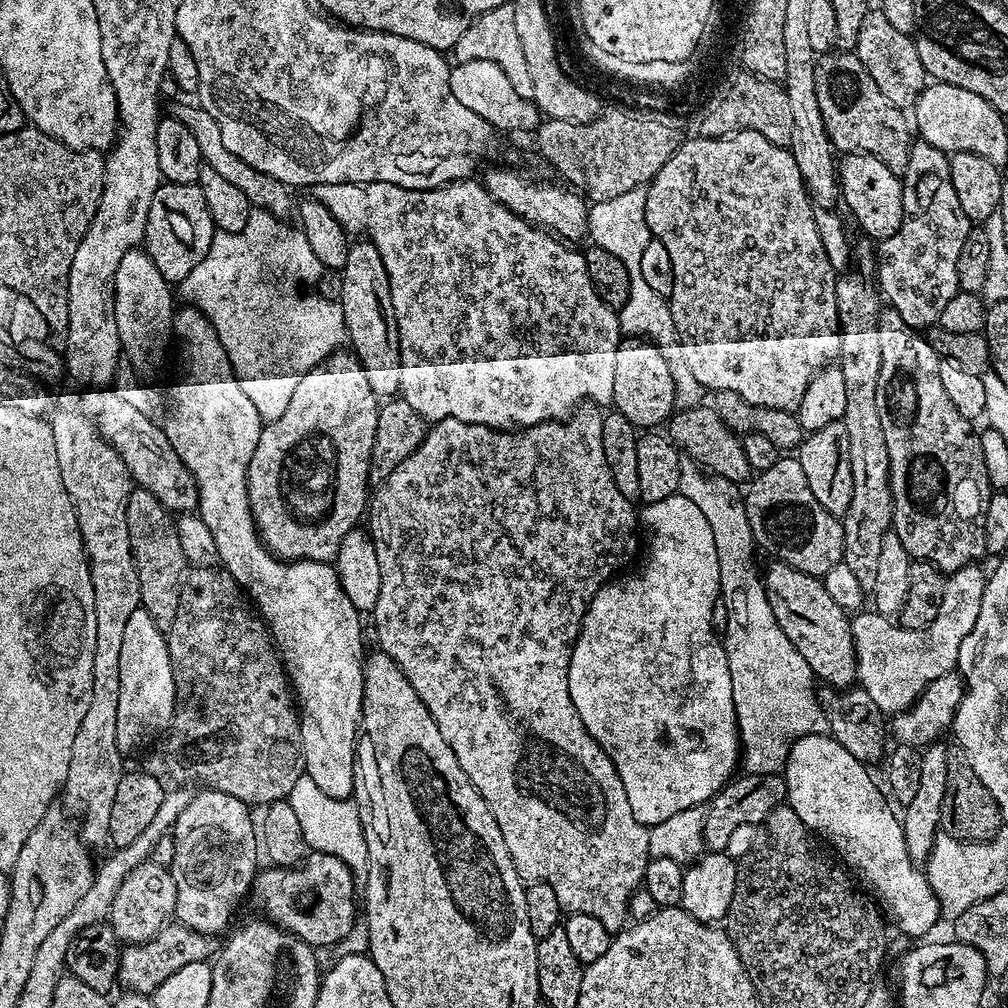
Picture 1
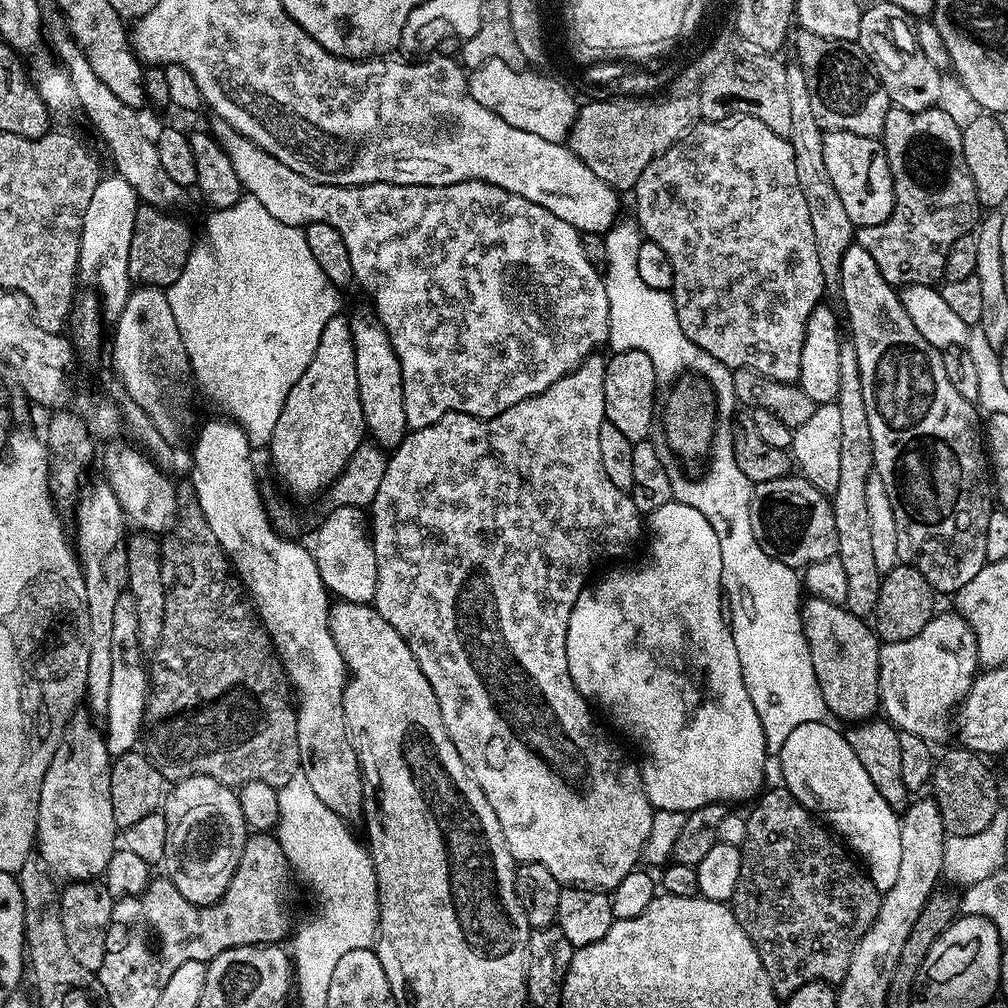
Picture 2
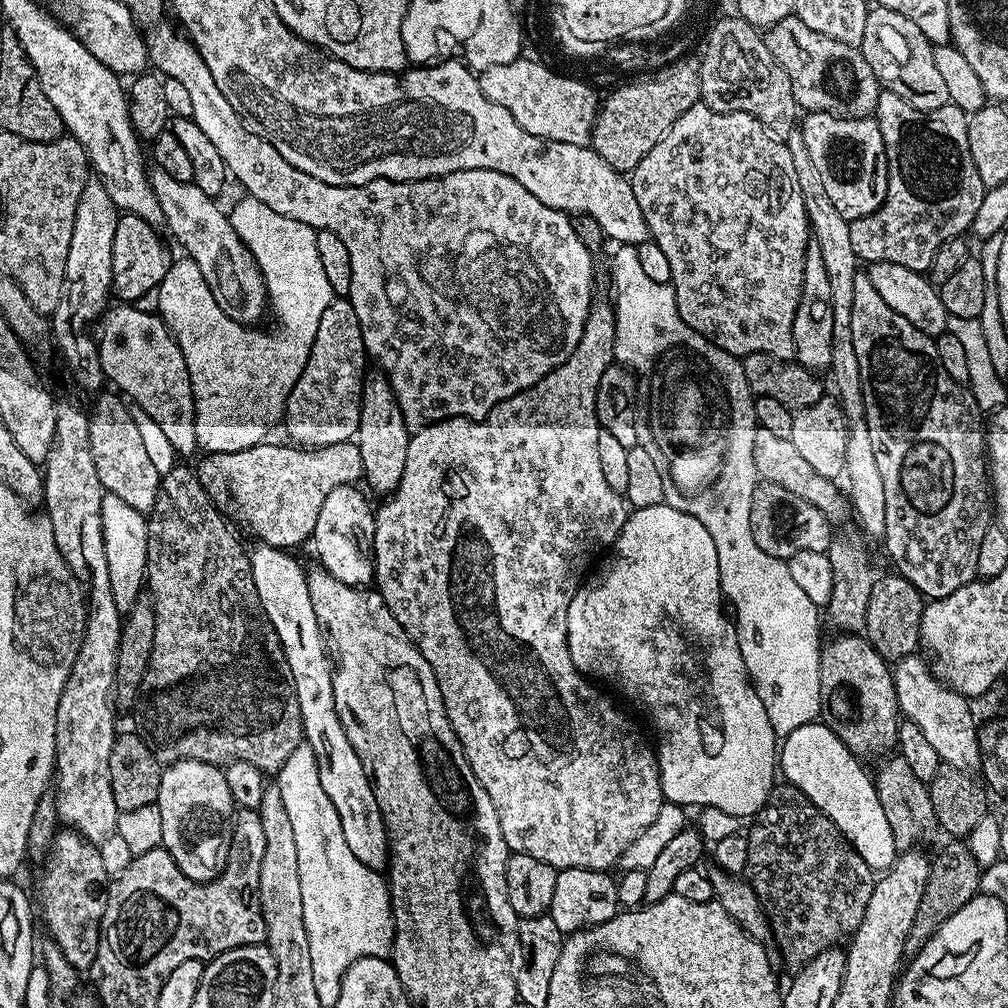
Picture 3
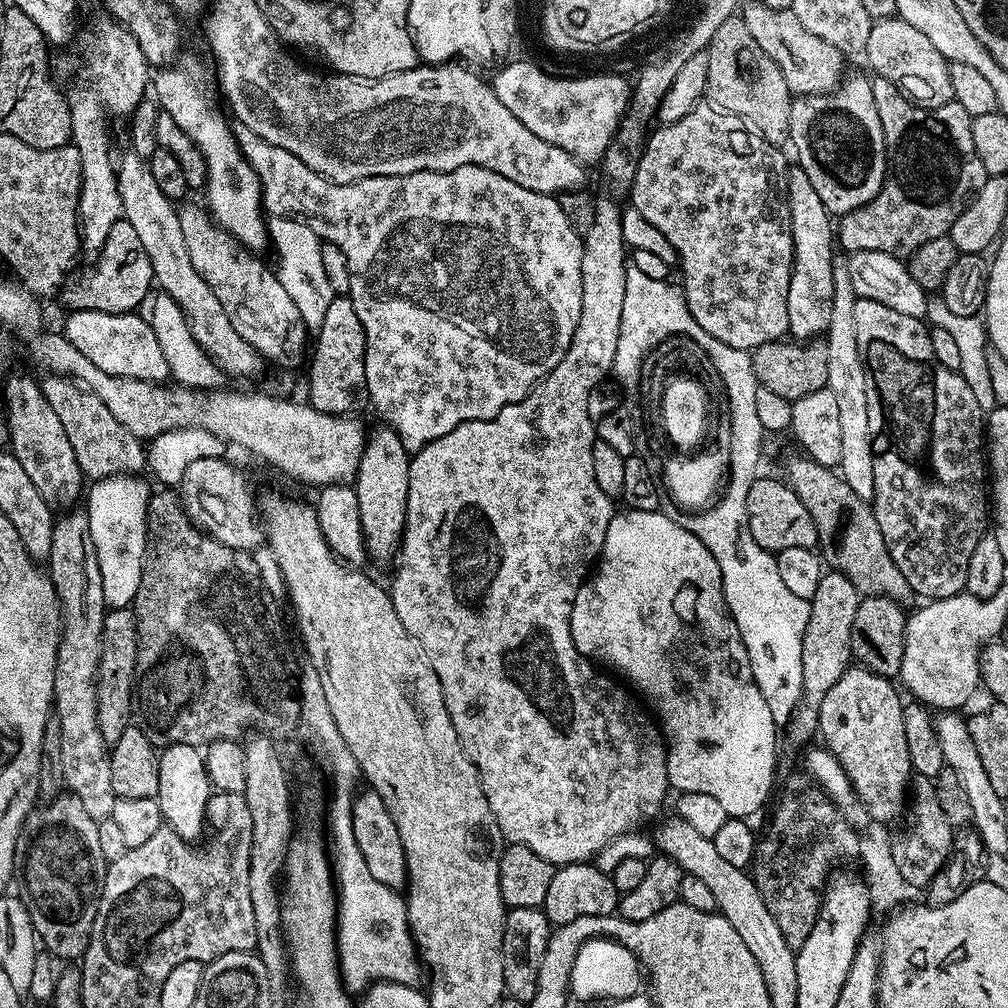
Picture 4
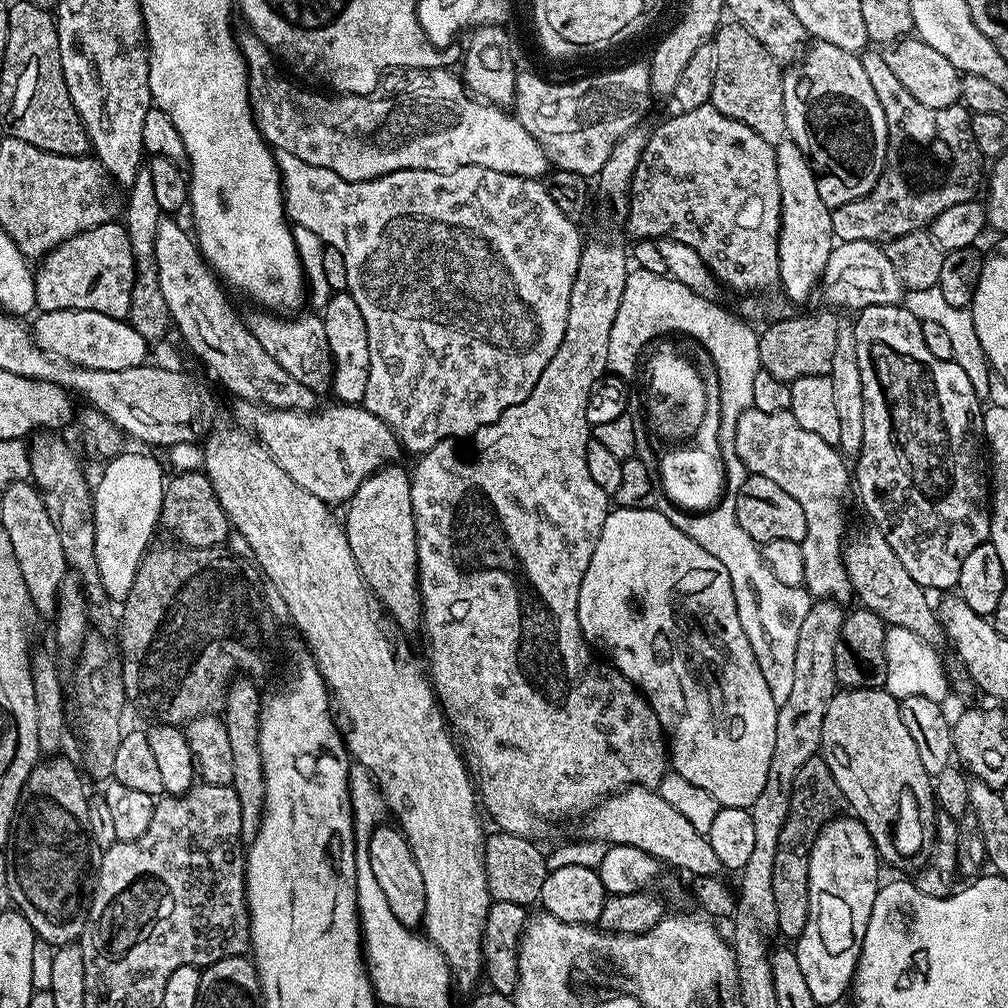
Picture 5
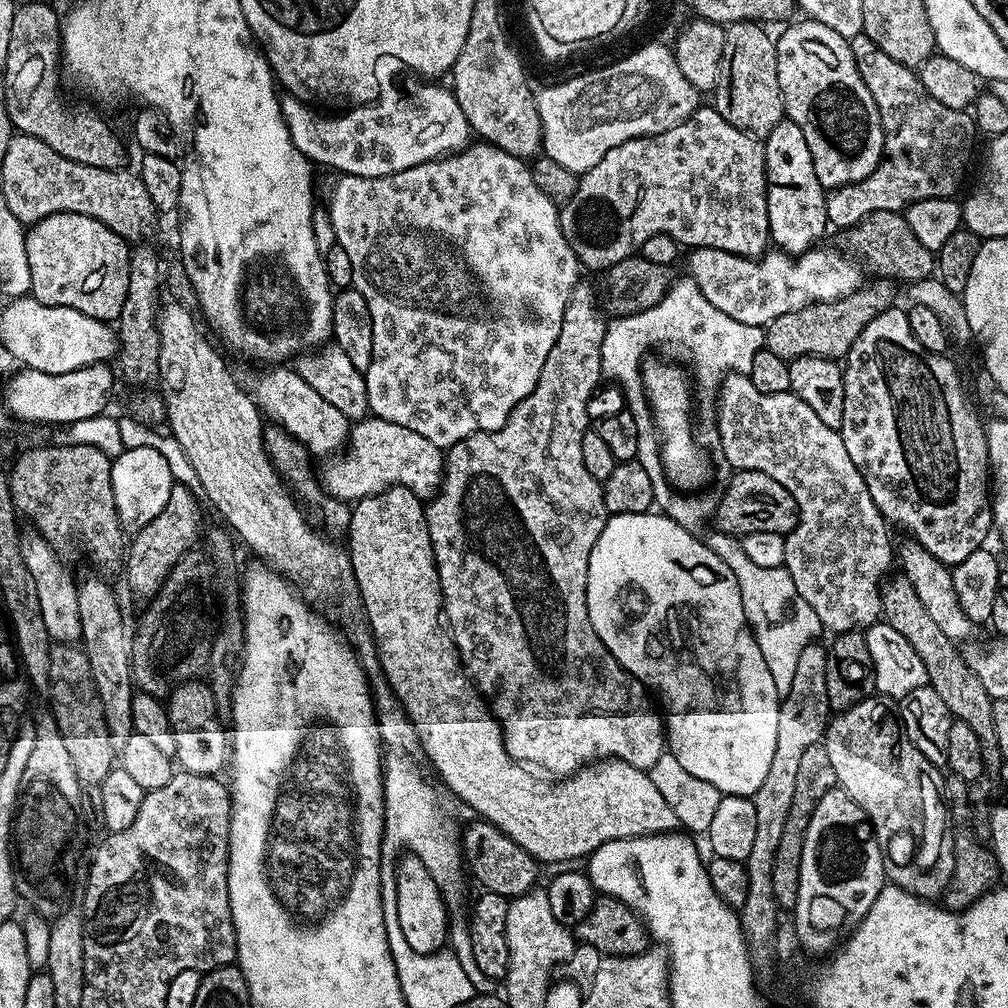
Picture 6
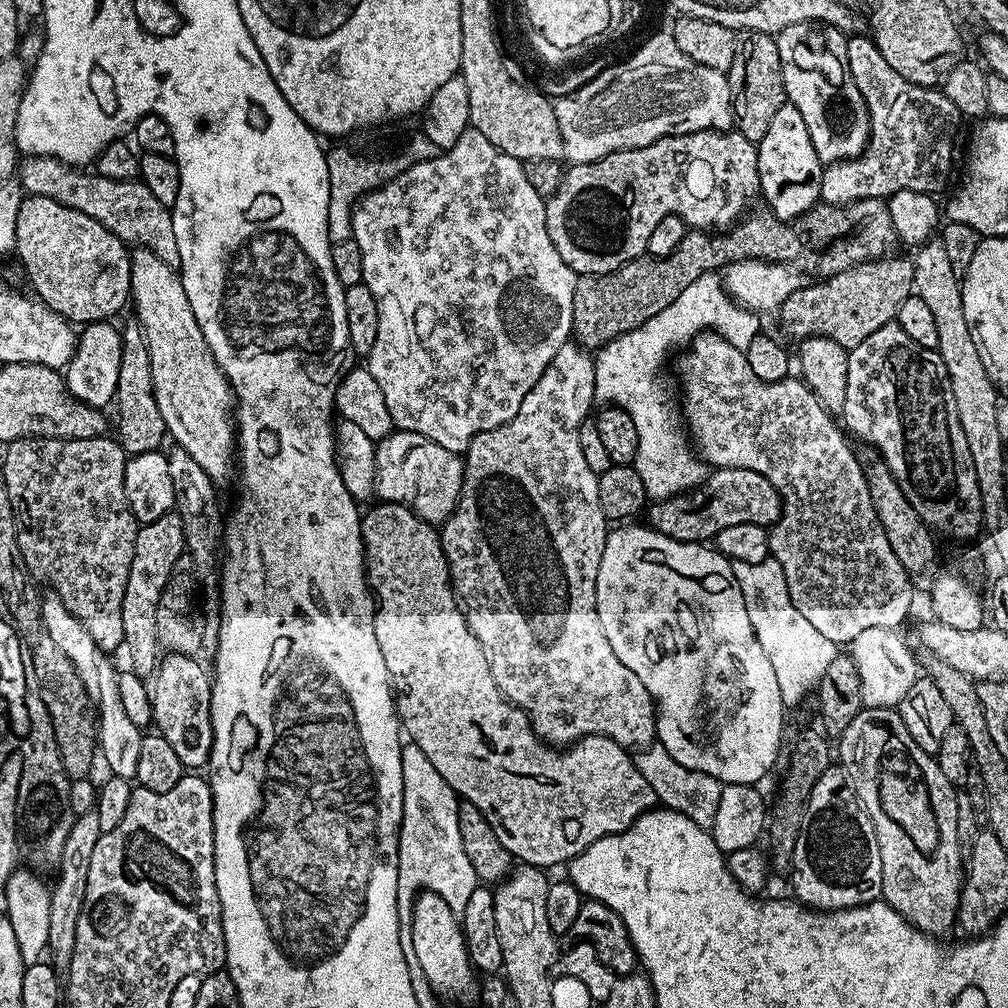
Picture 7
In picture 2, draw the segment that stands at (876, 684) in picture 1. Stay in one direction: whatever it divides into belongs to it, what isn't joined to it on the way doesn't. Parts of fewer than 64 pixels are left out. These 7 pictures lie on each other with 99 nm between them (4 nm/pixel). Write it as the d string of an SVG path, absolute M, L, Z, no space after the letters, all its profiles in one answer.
M937 611L932 621L914 638L902 642L884 642L880 645L880 708L889 724L900 732L918 734L918 738L935 742L948 736L948 723L953 723L960 701L968 695L972 681L978 675L978 646L974 630L965 622L959 611Z

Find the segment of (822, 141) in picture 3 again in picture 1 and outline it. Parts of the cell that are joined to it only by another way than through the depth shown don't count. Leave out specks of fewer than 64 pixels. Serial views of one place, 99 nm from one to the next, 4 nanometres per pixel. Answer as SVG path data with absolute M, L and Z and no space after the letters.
M849 152L839 161L838 164L838 179L840 182L840 193L842 195L842 202L845 203L849 210L852 211L853 216L857 219L857 224L870 236L873 236L876 242L885 240L894 234L894 230L898 230L898 226L902 226L902 218L904 217L904 211L902 210L902 180L899 175L891 172L890 167L886 162L880 161L878 157L872 156L870 152Z

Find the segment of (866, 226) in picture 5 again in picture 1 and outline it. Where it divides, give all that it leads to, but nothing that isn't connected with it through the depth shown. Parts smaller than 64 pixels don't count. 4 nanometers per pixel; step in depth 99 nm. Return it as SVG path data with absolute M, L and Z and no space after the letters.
M925 142L911 145L909 161L902 175L902 226L898 226L898 230L894 230L894 234L885 240L879 241L874 252L874 278L883 299L892 303L889 304L891 311L898 313L910 327L917 330L935 325L942 314L942 306L946 306L946 302L950 302L950 298L960 291L958 254L962 254L962 242L966 242L966 234L974 226L958 202L954 182L950 180L948 162L949 157L933 145Z

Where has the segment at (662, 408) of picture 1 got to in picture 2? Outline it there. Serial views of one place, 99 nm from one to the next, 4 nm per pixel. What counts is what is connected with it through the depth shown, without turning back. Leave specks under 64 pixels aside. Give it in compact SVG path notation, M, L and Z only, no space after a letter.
M628 348L624 352L612 352L607 357L604 393L605 421L613 424L632 445L639 440L649 439L656 414L656 375L650 358L646 358L642 350Z

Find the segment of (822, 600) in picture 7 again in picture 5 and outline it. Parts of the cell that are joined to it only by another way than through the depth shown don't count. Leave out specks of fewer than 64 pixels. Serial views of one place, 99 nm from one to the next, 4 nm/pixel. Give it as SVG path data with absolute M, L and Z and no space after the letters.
M751 407L742 413L736 423L736 453L738 458L742 458L745 469L751 475L765 476L770 478L770 482L778 482L778 486L782 486L782 490L786 490L786 494L790 494L790 498L794 498L794 502L802 506L806 514L806 534L799 540L804 563L803 587L816 598L844 602L847 596L851 597L852 584L848 581L844 569L845 545L842 543L845 539L844 499L847 498L848 492L850 496L850 468L849 465L848 468L844 465L846 460L839 447L830 442L822 442L818 434L810 434L810 430L798 426L791 411L766 414Z

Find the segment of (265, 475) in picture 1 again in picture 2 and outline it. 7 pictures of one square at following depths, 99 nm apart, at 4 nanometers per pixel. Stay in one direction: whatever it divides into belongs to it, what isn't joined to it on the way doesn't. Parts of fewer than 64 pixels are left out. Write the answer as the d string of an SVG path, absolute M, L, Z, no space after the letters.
M338 314L326 322L322 330L322 338L318 338L318 350L314 350L314 358L310 358L310 366L294 382L290 394L286 394L286 402L282 406L282 414L278 414L278 426L274 426L272 440L267 444L267 451L272 451L272 468L280 479L280 484L292 496L316 496L335 484L342 470L350 462L354 450L365 443L366 429L362 402L358 398L358 374L354 366L354 338L349 317Z

